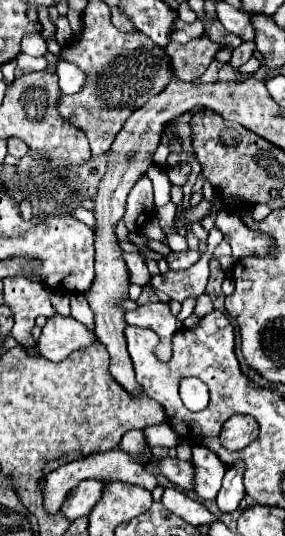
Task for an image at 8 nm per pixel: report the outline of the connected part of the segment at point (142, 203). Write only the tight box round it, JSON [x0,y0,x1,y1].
[123,175,155,233]

